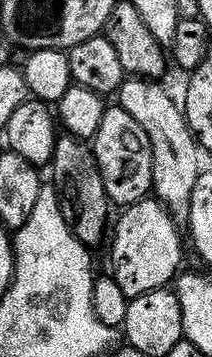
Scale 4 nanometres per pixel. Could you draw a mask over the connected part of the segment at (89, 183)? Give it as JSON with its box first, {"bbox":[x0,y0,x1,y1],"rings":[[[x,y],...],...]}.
{"bbox":[50,134,110,248],"rings":[[[69,134],[57,137],[54,152],[50,163],[52,170],[52,185],[59,196],[59,207],[62,208],[62,216],[70,227],[70,232],[89,248],[103,238],[105,239],[108,223],[108,209],[110,203],[105,194],[105,185],[102,184],[101,173],[98,172],[97,161],[94,160],[91,147],[83,140]]]}

